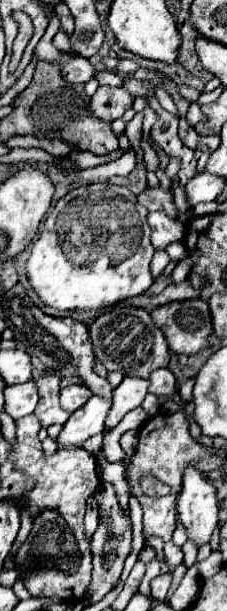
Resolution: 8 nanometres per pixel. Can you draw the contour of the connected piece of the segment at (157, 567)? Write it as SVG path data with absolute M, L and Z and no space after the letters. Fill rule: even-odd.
M150 560L148 564L146 564L146 574L144 574L144 578L142 578L142 584L140 584L140 590L148 590L150 586L150 580L152 578L156 578L156 576L160 576L160 574L164 574L164 572L168 572L170 570L170 566L166 564L166 562L158 562L158 560Z

